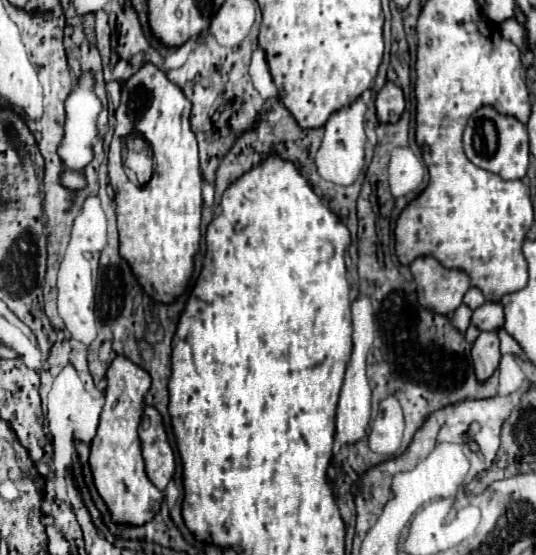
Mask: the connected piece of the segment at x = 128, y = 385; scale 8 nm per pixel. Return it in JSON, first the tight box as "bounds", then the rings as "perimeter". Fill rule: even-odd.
{"bounds":[90,355,164,525],"perimeter":[[[118,355],[112,361],[106,377],[108,377],[106,403],[100,415],[98,433],[92,439],[90,447],[90,467],[94,483],[116,523],[144,525],[144,521],[150,521],[156,515],[164,499],[164,493],[156,489],[146,475],[140,437],[138,437],[140,417],[144,411],[144,397],[150,391],[152,379],[148,371],[144,371],[124,355]]]}

